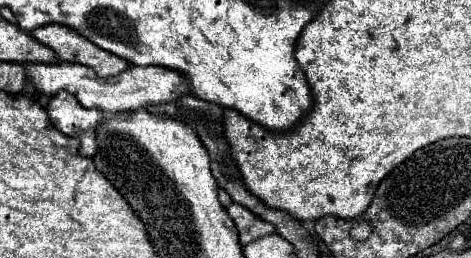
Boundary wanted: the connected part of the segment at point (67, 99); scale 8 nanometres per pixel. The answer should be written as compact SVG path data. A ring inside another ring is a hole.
M60 91L58 95L54 95L46 107L46 113L60 133L80 141L78 153L82 157L94 155L94 127L102 123L104 113L100 113L98 109L84 109L68 91Z

